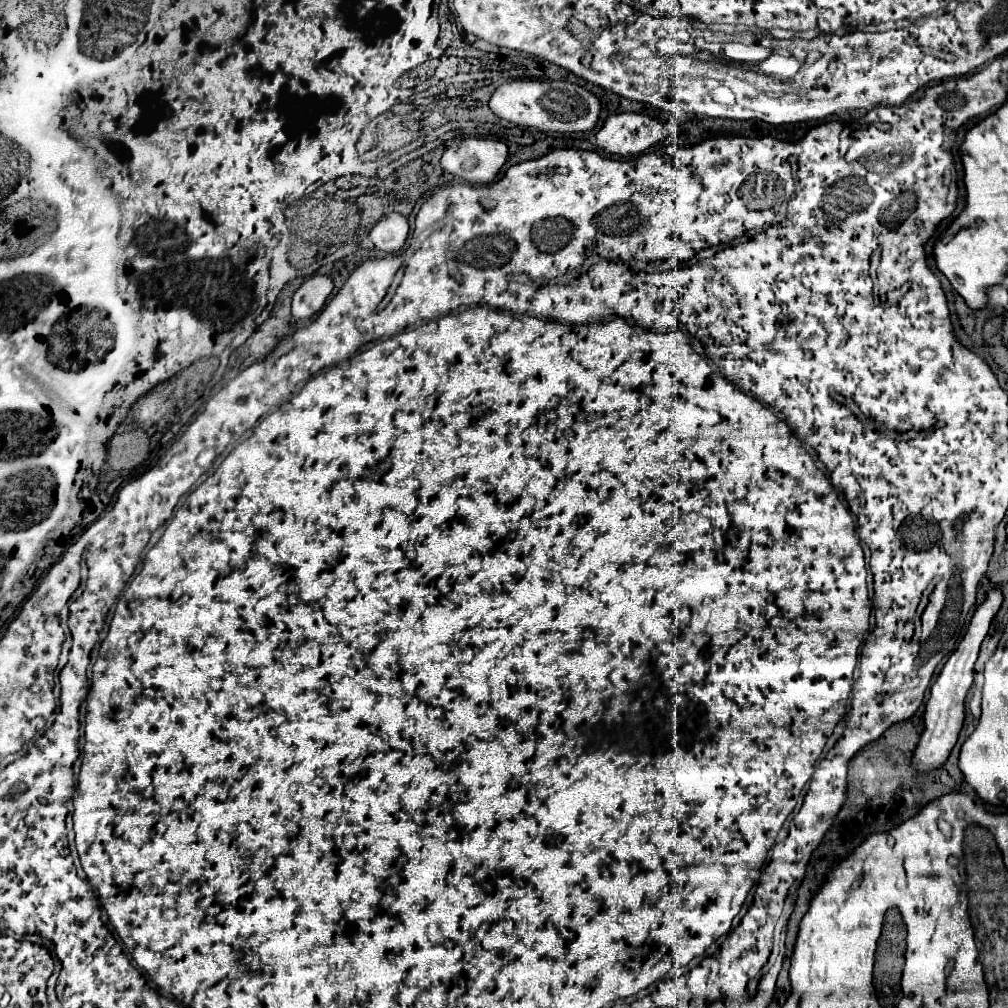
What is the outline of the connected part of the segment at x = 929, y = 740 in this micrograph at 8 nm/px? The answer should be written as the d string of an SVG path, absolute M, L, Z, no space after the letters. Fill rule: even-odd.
M992 587L986 593L986 601L976 607L964 639L958 643L956 651L950 655L942 673L938 675L936 683L932 685L930 699L928 699L926 709L924 709L924 731L922 731L918 747L914 749L914 755L912 755L912 767L916 773L930 773L930 771L940 769L946 763L952 747L956 745L956 739L958 739L958 733L960 733L962 721L964 721L964 699L966 699L966 693L972 685L974 663L978 659L980 643L988 635L990 623L992 623L994 615L998 613L1000 605L1002 605L1002 591L1000 591L1000 587Z

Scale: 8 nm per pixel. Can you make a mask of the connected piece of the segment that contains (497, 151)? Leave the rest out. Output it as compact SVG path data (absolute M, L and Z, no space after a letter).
M468 137L452 143L442 155L444 171L478 185L494 183L496 175L504 167L508 147L494 139Z

